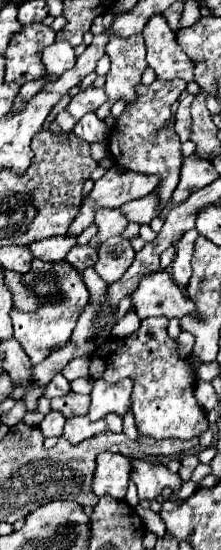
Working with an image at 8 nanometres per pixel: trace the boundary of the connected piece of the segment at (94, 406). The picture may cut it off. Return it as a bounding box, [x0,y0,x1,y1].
[89,379,133,421]

